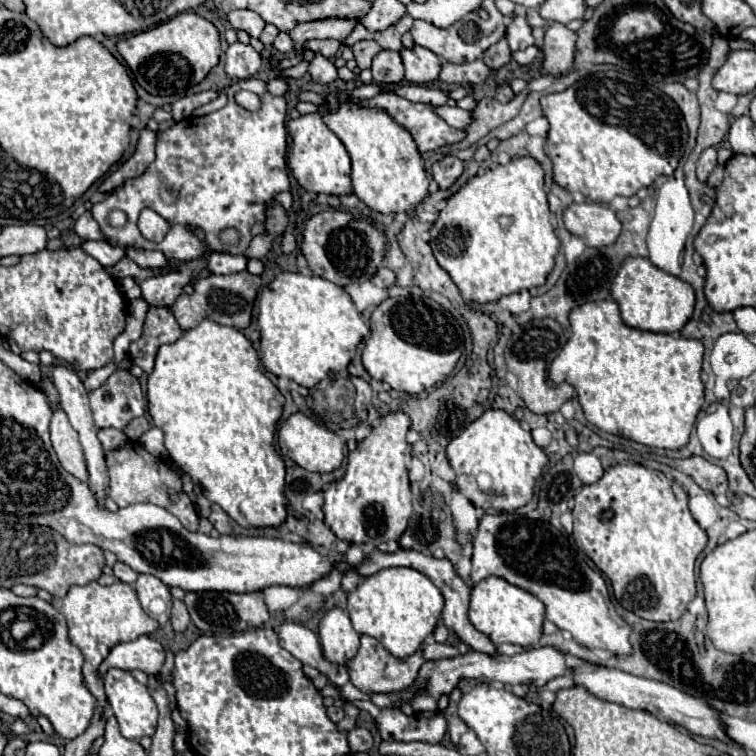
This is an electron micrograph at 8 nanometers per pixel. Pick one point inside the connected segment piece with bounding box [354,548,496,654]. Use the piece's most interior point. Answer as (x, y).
(456, 594)

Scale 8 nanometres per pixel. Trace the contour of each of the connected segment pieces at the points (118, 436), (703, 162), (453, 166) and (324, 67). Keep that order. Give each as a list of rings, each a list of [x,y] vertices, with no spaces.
[[[104,428],[104,430],[100,430],[98,438],[100,438],[100,442],[102,442],[102,446],[104,446],[106,452],[114,450],[114,448],[120,448],[120,446],[124,446],[128,442],[126,434],[122,430],[116,430],[116,428]]]
[[[706,148],[702,152],[702,156],[698,158],[698,162],[696,162],[696,176],[698,176],[698,180],[706,182],[710,172],[714,170],[714,166],[716,166],[716,148]]]
[[[444,156],[442,160],[438,160],[434,166],[432,166],[432,176],[436,180],[436,184],[446,190],[454,184],[454,180],[462,174],[464,170],[464,162],[458,160],[456,156]]]
[[[316,54],[314,60],[310,62],[310,76],[314,82],[318,84],[330,84],[334,82],[338,76],[336,76],[336,66],[332,64],[332,60],[324,58],[322,54]]]

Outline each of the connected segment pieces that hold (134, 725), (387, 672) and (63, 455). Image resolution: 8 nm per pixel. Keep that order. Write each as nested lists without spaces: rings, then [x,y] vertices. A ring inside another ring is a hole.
[[[110,668],[106,672],[104,686],[122,736],[130,740],[152,736],[158,720],[158,708],[148,688],[134,680],[128,670],[120,668]]]
[[[360,636],[360,648],[356,652],[354,658],[350,658],[344,666],[350,674],[350,682],[366,692],[366,694],[374,694],[374,692],[400,692],[408,686],[414,684],[414,680],[418,678],[418,670],[424,664],[424,656],[422,650],[418,650],[416,654],[408,656],[408,658],[396,658],[392,656],[376,638],[372,636]]]
[[[54,410],[50,422],[50,438],[54,452],[66,472],[76,476],[80,482],[88,482],[88,470],[82,454],[82,446],[78,442],[78,432],[70,426],[64,410]]]

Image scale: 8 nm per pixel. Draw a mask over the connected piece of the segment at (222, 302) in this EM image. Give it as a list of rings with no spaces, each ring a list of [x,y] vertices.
[[[246,270],[236,272],[236,274],[228,274],[228,276],[198,278],[194,282],[194,292],[192,294],[180,294],[170,310],[174,310],[174,318],[182,330],[190,330],[190,328],[198,326],[204,318],[242,330],[242,328],[250,326],[252,306],[254,306],[256,294],[260,290],[260,284],[262,284],[260,276],[254,276]]]

